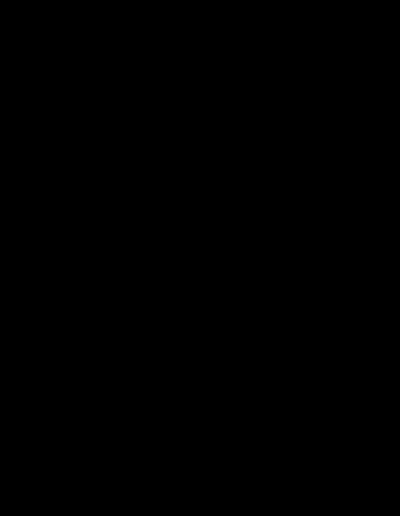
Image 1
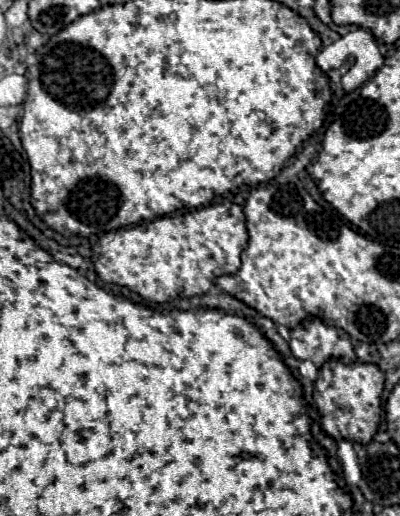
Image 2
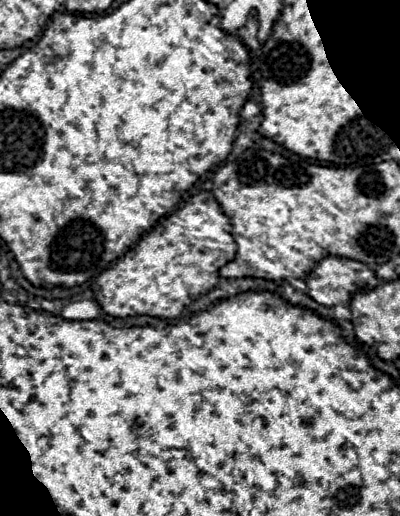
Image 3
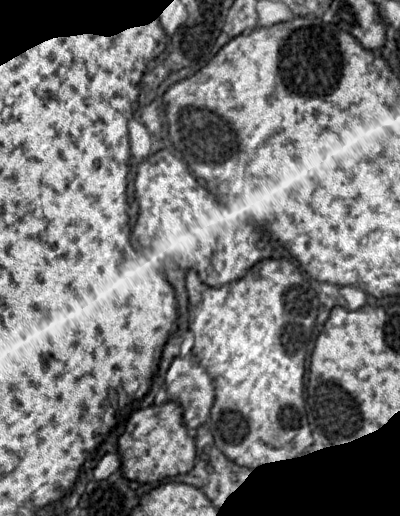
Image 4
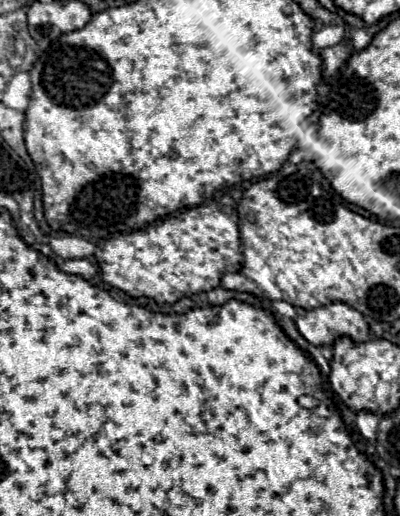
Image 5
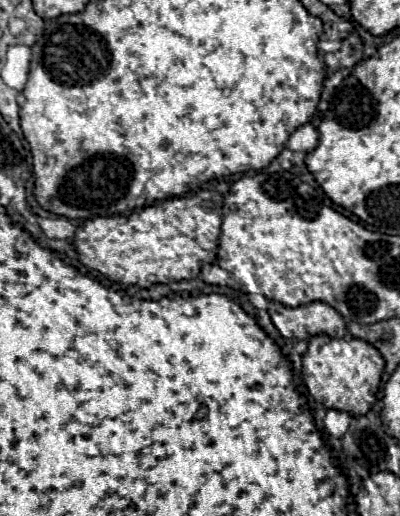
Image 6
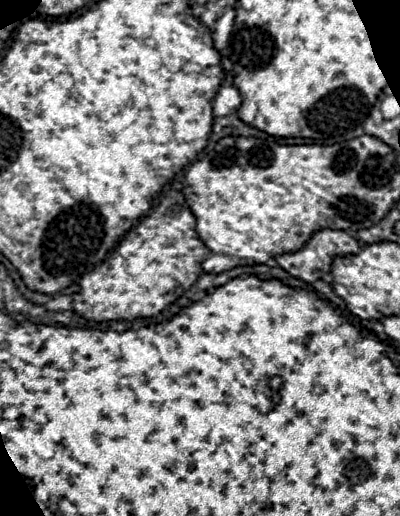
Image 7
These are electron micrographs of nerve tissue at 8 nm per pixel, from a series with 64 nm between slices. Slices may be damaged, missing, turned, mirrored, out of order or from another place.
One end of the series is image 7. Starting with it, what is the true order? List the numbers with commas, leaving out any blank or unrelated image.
7, 6, 5, 4, 3, 2

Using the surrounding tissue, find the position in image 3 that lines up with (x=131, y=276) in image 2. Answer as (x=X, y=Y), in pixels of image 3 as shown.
(x=145, y=303)

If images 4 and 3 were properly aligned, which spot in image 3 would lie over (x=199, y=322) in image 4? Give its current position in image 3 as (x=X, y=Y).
(x=266, y=266)

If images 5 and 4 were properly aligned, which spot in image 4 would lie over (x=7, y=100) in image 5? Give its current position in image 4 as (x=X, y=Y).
(x=266, y=5)

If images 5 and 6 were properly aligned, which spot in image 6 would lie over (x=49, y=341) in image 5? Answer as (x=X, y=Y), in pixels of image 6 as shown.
(x=28, y=322)

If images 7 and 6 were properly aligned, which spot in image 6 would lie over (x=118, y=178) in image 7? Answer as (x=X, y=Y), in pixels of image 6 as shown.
(x=170, y=147)

